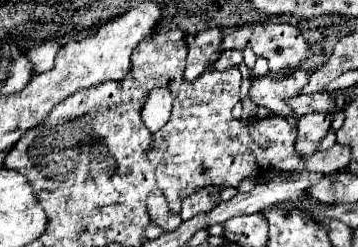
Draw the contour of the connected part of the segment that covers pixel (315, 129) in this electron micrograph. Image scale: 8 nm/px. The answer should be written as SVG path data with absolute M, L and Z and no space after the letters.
M307 114L301 116L297 122L297 140L295 140L295 154L303 156L303 154L313 154L321 140L325 138L327 130L331 128L331 116L329 114Z

